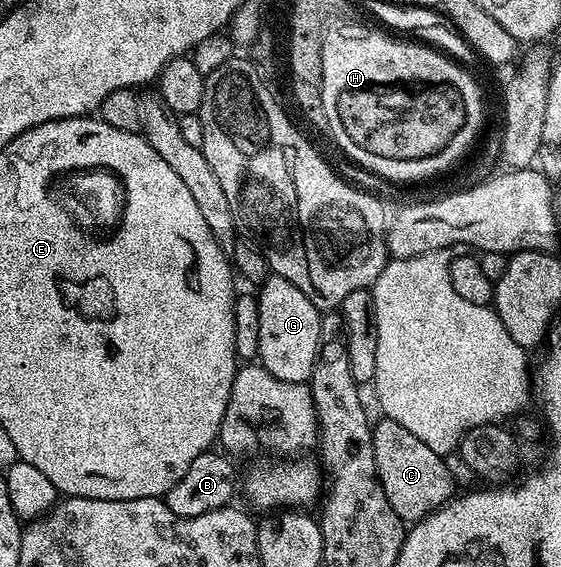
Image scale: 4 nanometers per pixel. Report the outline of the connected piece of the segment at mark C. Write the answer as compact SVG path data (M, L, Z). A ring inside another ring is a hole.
M386 417L380 421L373 426L373 451L383 492L387 492L387 501L391 503L391 508L395 508L395 516L399 516L402 522L422 522L454 497L453 474L445 463L448 461L442 455L431 452L423 440L415 440L415 436L411 436L403 424Z

